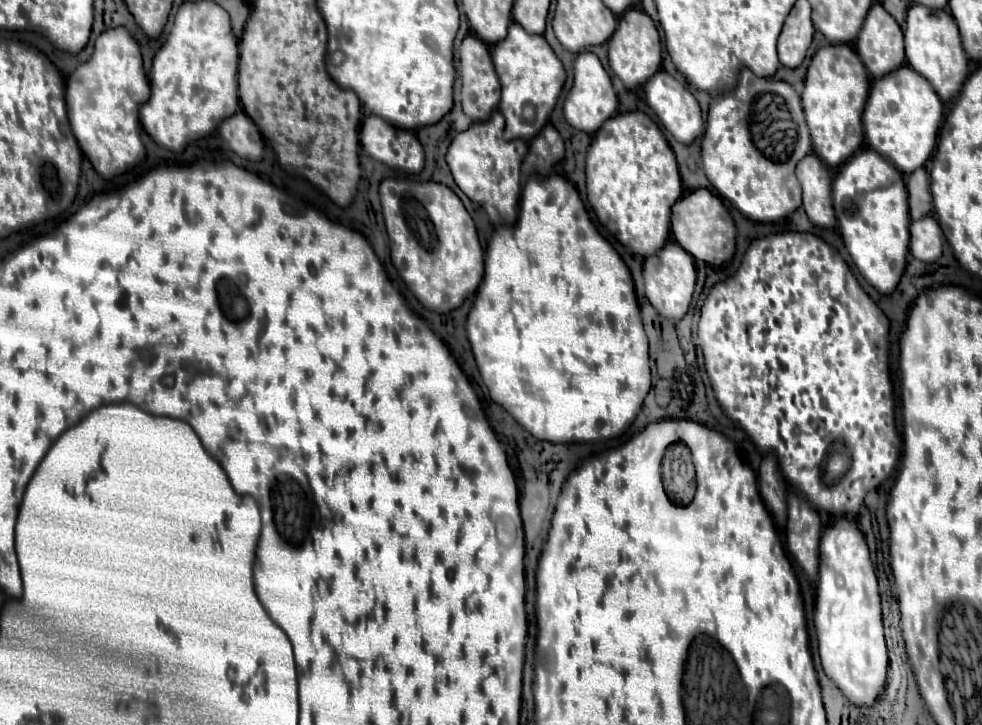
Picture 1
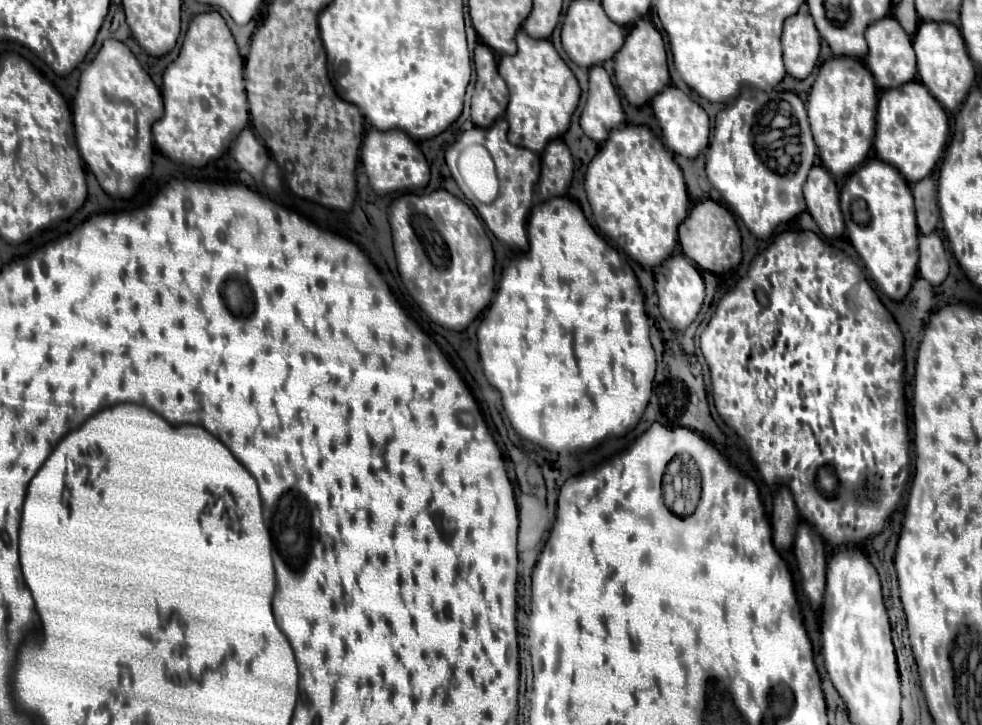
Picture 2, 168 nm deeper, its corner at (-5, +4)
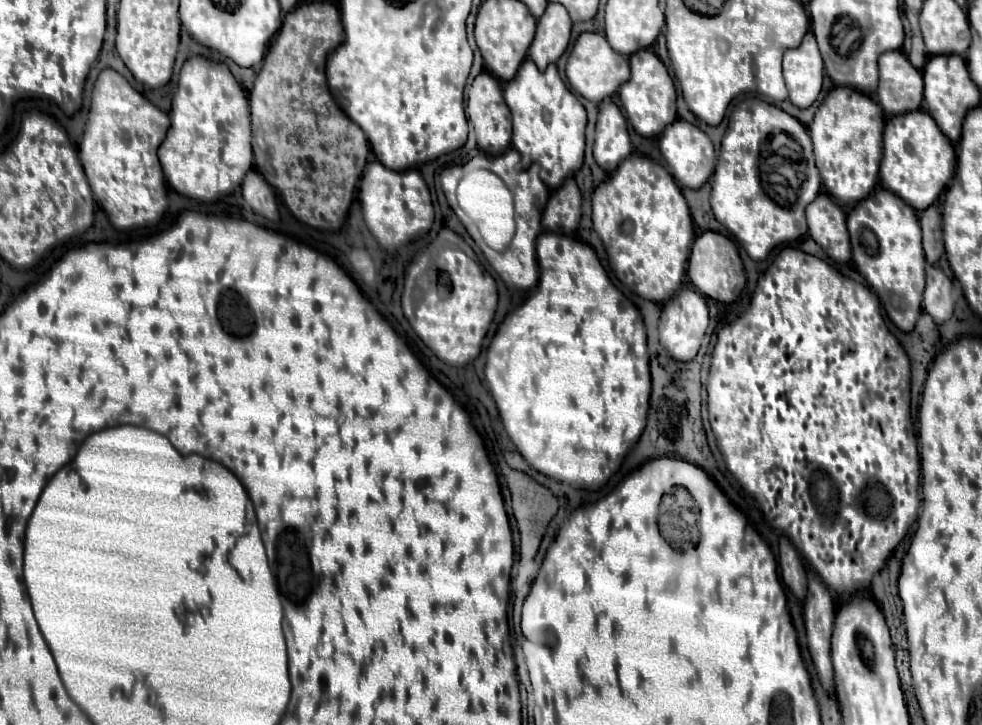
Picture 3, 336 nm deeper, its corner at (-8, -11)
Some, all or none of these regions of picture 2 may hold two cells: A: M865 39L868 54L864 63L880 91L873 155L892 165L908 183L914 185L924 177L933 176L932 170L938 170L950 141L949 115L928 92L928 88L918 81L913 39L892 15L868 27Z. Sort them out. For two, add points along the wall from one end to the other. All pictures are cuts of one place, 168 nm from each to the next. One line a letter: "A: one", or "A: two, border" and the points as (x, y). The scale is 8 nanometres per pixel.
A: two, border (917, 80), (908, 80), (897, 87), (890, 87), (880, 92)

